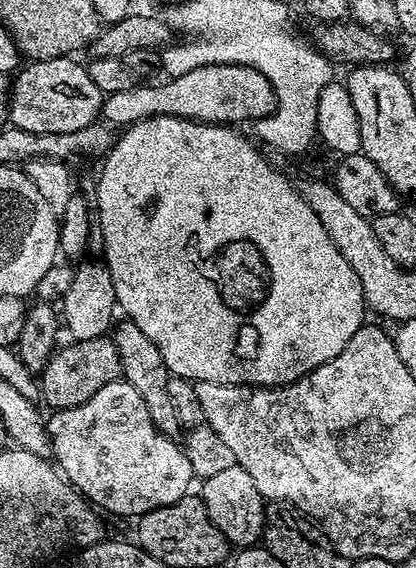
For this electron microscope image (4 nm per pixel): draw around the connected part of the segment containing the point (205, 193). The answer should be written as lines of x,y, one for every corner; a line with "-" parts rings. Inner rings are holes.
151,115
148,119
138,123
130,123
116,136
113,146
104,156
103,162
105,164
101,167
101,180
97,183
97,203
95,199
95,207
96,210
97,207
101,210
99,226
103,229
103,240
107,241
107,244
109,243
107,262
111,269
111,281
115,281
115,297
117,298
118,308
123,312
123,315
125,311
124,318
128,322
139,325
139,329
143,329
143,334
154,343
155,349
159,349
170,375
178,375
180,379
191,379
194,383
215,381
216,383
240,383
254,387
284,387
286,383
293,383
297,379
303,378
304,375
310,375
312,371
319,369
319,365
323,365
327,361
331,361
331,357
339,357
339,353
343,353
343,345
347,345
347,341
351,341
351,337
355,337
357,330
366,322
367,308
363,297
363,285
359,285
359,277
355,277
355,269
351,269
351,265
347,265
343,253
339,253
339,249
335,249
331,237
327,237
327,229
323,229
323,221
319,221
319,217
315,217
315,213
311,213
311,205
307,205
307,201
301,196
300,190
296,186
292,187
257,152
256,145
251,140
244,139
237,131
240,130
233,125
198,123
196,119
184,119
178,115

